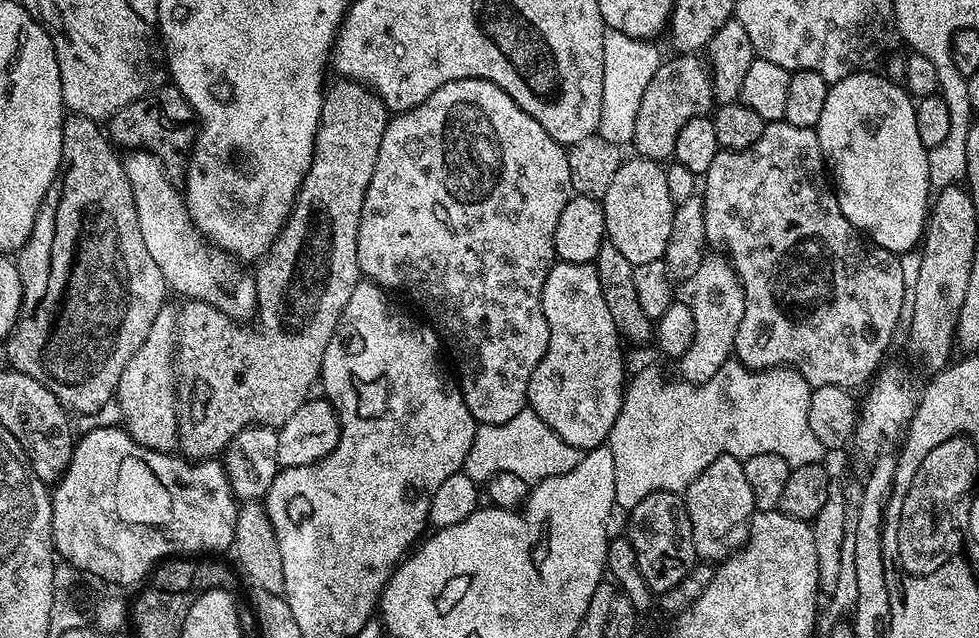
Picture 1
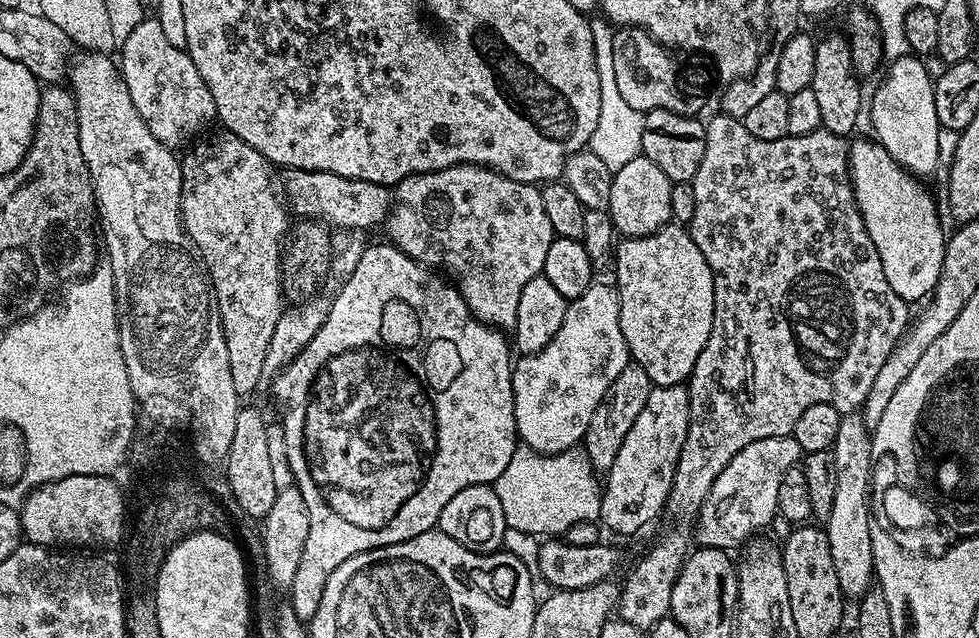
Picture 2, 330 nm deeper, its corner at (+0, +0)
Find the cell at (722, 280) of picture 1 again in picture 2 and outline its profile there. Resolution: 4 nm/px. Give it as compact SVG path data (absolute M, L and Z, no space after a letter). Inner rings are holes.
M675 384L674 386L662 386L661 388L653 386L650 390L650 396L646 401L646 406L643 406L639 411L638 418L635 419L633 426L630 429L629 434L622 441L622 446L618 449L618 454L613 460L613 464L609 466L606 471L606 477L602 484L602 491L600 494L600 519L599 523L603 525L605 529L608 528L612 532L617 532L620 536L632 536L639 528L644 528L656 515L661 511L665 511L668 495L672 489L672 483L674 482L674 474L676 473L676 467L678 466L678 458L682 454L682 442L686 442L686 430L688 429L688 423L690 422L690 398L688 397L688 390L684 384Z

